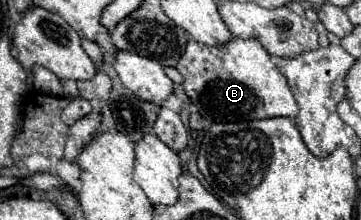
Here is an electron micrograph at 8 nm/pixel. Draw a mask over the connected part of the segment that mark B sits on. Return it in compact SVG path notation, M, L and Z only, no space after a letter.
M230 39L216 47L190 41L176 69L184 77L186 95L208 121L230 123L298 115L298 103L286 77L278 71L268 51L256 39Z

